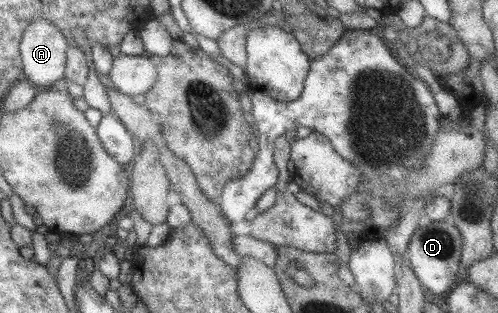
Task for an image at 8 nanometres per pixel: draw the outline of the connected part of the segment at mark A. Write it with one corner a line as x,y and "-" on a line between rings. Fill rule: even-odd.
33,20
23,30
18,46
21,57
22,77
39,90
53,87
64,76
66,67
67,39
51,22

